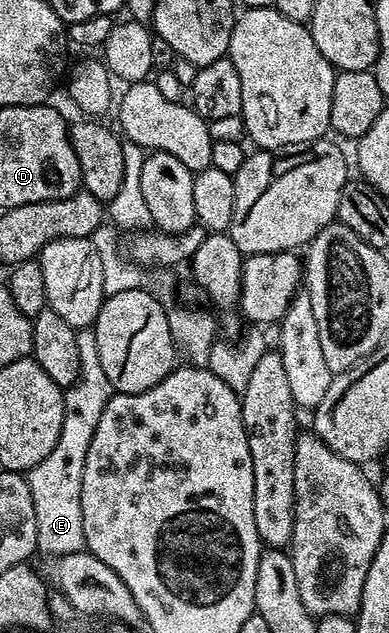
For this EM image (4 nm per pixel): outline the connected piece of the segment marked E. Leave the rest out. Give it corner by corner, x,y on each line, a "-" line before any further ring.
79,330
78,344
82,368
77,381
64,391
64,425
60,429
60,441
56,441
56,449
26,475
28,489
32,489
32,505
36,505
38,551
53,557
71,555
86,546
84,509
80,509
84,461
88,457
88,445
92,445
92,433
96,433
96,425
100,425
100,413
104,413
104,405
116,394
112,381
108,381
100,365
93,330

